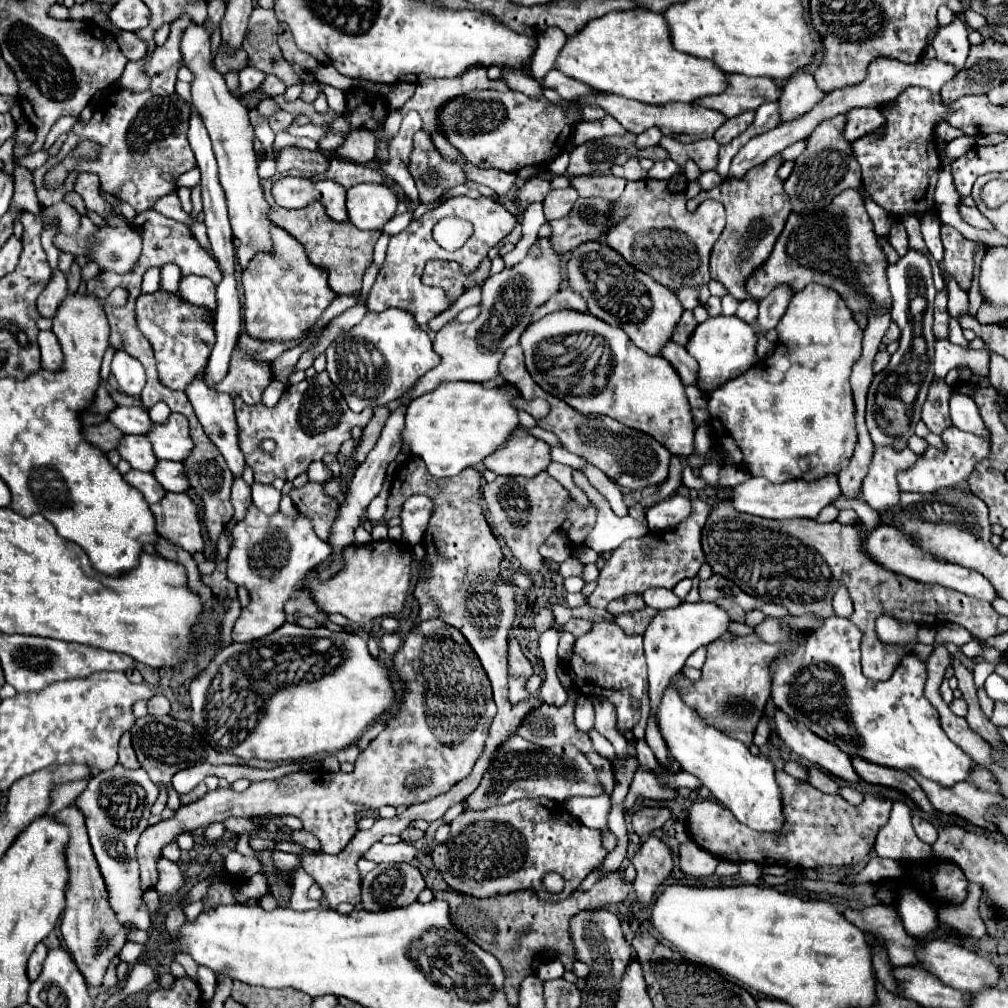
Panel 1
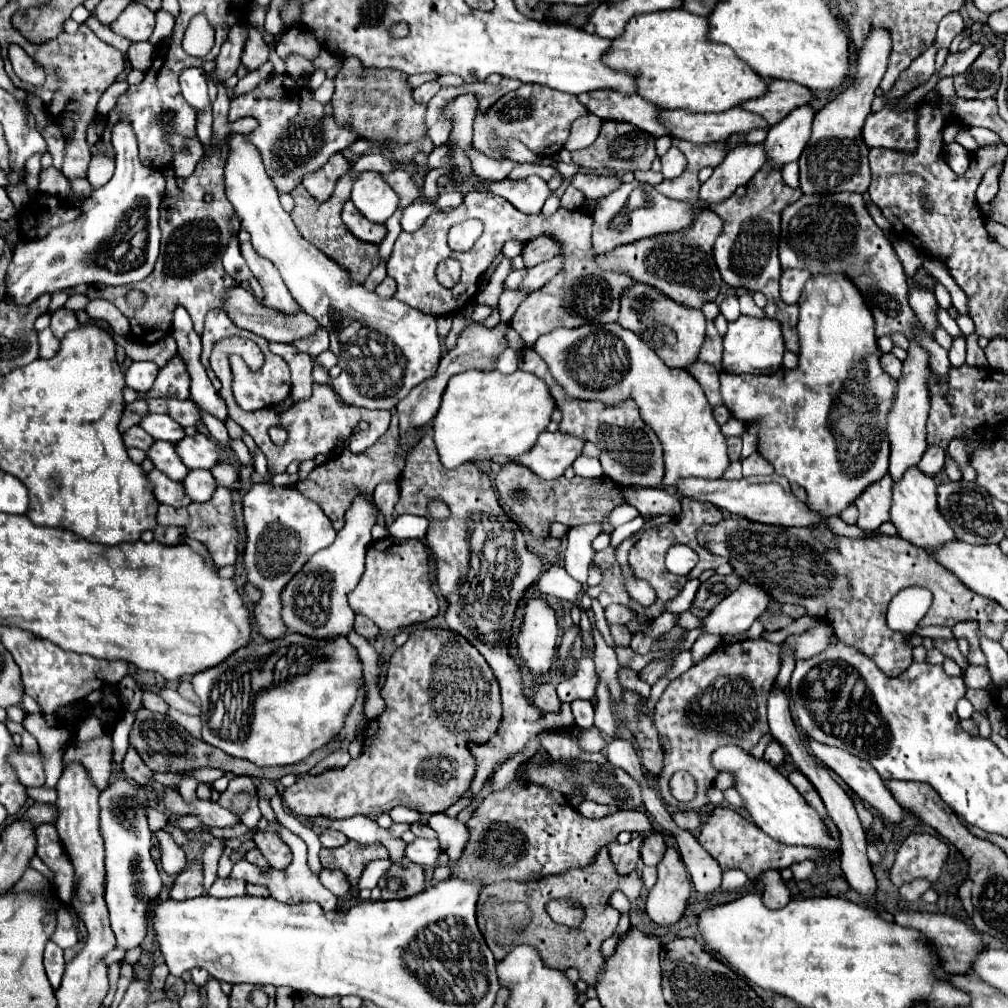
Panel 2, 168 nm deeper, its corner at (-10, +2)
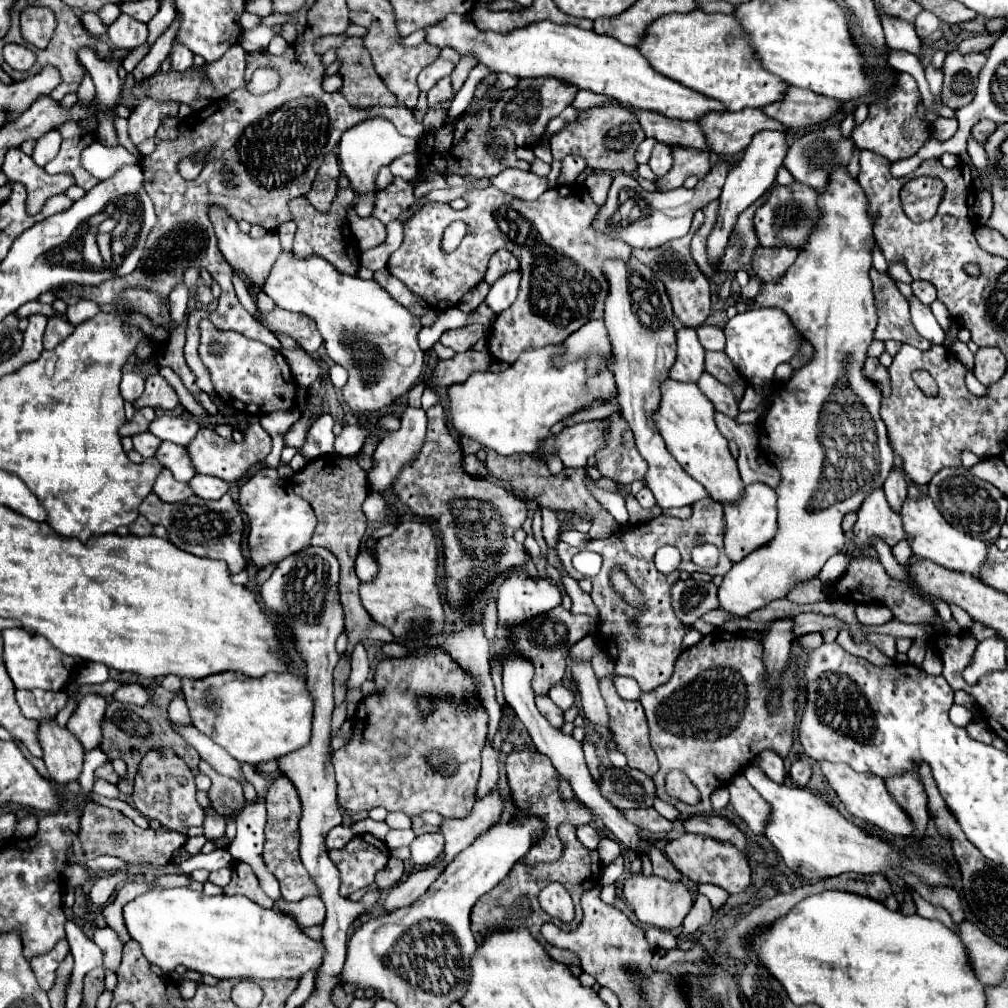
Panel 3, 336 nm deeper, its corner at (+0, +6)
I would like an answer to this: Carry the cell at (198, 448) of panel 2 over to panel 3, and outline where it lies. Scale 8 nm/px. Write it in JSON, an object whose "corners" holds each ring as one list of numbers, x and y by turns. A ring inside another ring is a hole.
{"corners":[[255,419,255,423,251,423,251,427,245,431,245,441,243,443,233,443,233,441,225,441,223,437,219,437,217,433,209,431,209,429,199,429,199,433,195,435,195,439,187,445,187,453,189,459,193,463,193,467,197,469,197,473,203,475,213,475,225,481,237,481,241,479,241,475,257,465,261,459,265,459,271,451,271,437,263,431,263,427,259,425,259,419]]}

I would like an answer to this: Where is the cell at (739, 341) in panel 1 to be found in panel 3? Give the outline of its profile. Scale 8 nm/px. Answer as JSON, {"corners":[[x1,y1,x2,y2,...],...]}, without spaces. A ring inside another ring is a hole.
{"corners":[[729,305,727,315,733,317,725,325,725,353,733,361,735,369,741,377,745,377,751,385,761,387,773,381,775,367,779,363,787,363,791,355,799,347,799,331,793,327,789,315,783,309,775,307,753,307,745,313,737,313,735,305]]}

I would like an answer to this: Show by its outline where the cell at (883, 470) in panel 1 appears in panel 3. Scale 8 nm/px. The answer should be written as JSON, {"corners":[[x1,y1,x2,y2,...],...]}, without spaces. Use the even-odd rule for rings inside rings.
{"corners":[[921,493,917,499,907,497,901,505,901,519,903,519,903,531,907,535,907,541,913,549,913,555,919,555,923,559,931,559,933,563,939,563,947,569,953,571,963,571,969,575,979,573,979,567,983,565,987,551,985,551,985,543,981,539,975,539,955,527,951,527,943,515,937,511,937,507,933,505,931,497,927,493]]}

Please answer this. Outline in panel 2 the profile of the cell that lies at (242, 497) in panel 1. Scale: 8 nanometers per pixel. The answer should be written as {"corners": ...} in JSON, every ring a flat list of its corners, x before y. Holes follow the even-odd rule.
{"corners":[[199,408,203,423,210,434,210,436,214,436,214,438,224,444,226,447,230,448,229,444,229,434,225,427,225,424,218,420,216,417,206,413,203,409]]}

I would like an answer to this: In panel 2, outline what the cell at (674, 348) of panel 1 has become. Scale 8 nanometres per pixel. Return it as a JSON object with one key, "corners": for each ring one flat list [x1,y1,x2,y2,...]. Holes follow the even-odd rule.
{"corners":[[697,361,689,367,689,373,699,381,699,385,703,387,707,401,715,407,715,405,723,405,721,399,721,385,719,385,719,371,703,361]]}

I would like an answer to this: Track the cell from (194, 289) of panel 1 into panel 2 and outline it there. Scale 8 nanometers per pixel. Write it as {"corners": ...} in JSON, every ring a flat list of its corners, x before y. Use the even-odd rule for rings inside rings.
{"corners":[[235,287,235,289,229,289,227,291,227,297,225,297,225,313,229,315,229,319,241,327,241,329,247,329,247,331,253,331,255,335,261,335,265,337,267,341,277,341,277,343,293,343,297,339,303,339,303,337,309,337,313,335,313,331,317,331,319,323,303,313,303,311,297,311,293,315,281,315,281,311,273,311,269,307,265,307,263,303,259,303,247,289,243,287]]}

